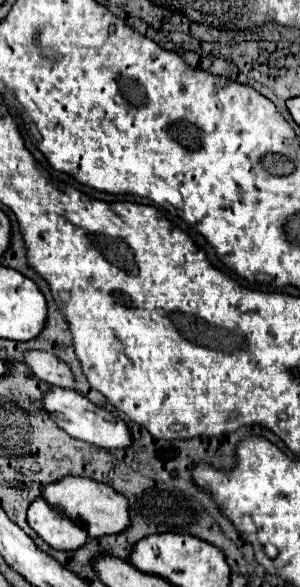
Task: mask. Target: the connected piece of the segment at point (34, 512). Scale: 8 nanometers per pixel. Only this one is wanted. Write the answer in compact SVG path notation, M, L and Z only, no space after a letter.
M37 498L29 506L27 522L55 550L71 552L87 542L87 532L83 530L83 526L49 508L47 502L41 498Z

